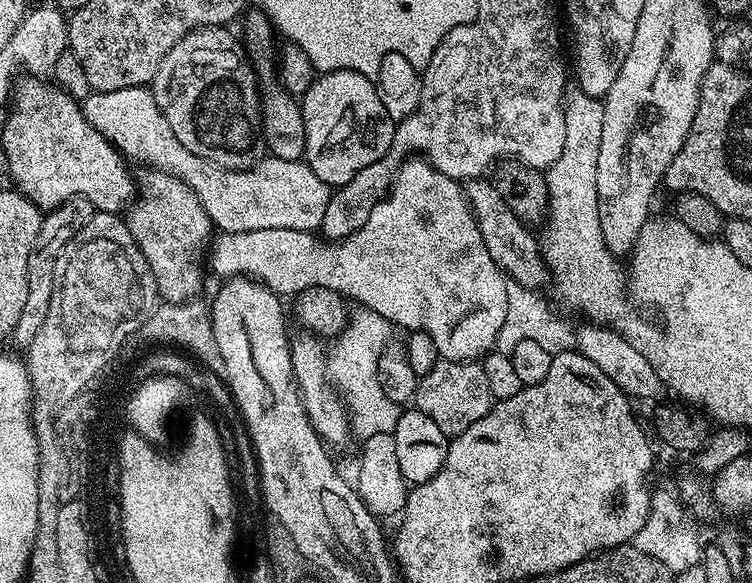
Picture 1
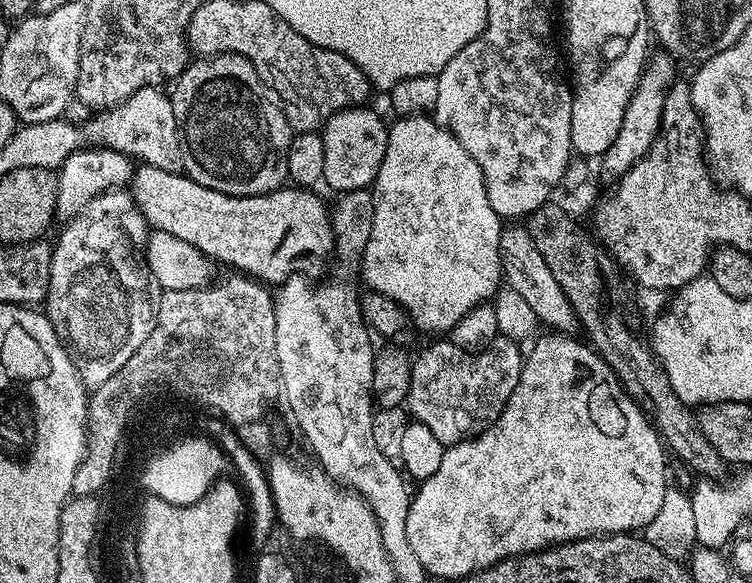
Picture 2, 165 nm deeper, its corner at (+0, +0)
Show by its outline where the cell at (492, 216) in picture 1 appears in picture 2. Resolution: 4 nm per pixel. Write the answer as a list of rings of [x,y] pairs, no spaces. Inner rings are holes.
[[[510,226],[501,229],[499,240],[500,260],[502,274],[506,284],[516,292],[519,300],[525,307],[530,308],[539,323],[544,323],[553,331],[570,334],[578,326],[576,312],[566,294],[558,285],[557,279],[550,273],[545,258],[539,254],[525,227]]]

